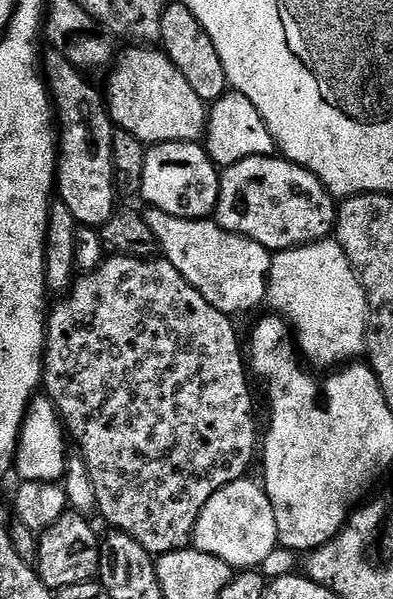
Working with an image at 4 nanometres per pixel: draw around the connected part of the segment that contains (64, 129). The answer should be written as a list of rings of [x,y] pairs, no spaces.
[[[47,50],[44,55],[44,78],[56,116],[56,146],[58,169],[56,172],[56,195],[76,217],[79,225],[101,229],[114,216],[116,188],[114,185],[114,162],[112,141],[115,126],[110,109],[101,90],[89,83],[87,76],[79,71],[68,57],[58,51]]]

